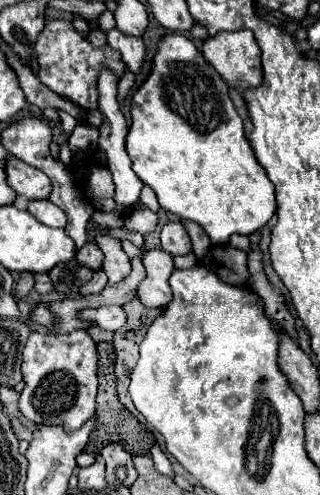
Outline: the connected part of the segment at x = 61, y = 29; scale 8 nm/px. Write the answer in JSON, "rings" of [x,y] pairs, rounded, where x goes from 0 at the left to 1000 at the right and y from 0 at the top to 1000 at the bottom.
{"rings":[[[166,40],[147,44],[134,65],[122,69],[116,85],[109,85],[109,101],[122,113],[122,162],[153,174],[166,186],[178,186],[184,194],[203,194],[228,206],[241,206],[253,218],[284,222],[303,218],[303,154],[316,145],[316,137],[347,137],[366,154],[384,149],[384,121],[378,121],[378,105],[353,101],[347,93],[322,93],[322,97],[291,97],[272,77],[247,73],[222,44],[191,44],[191,40]]]}

